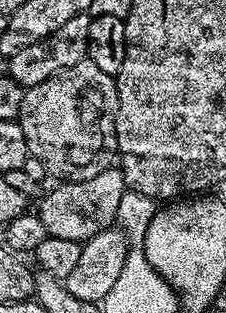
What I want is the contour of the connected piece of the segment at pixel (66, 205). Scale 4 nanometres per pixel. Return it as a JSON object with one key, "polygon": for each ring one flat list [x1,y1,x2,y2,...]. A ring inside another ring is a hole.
{"polygon":[[114,166,95,174,95,178,70,180,56,185,45,197,40,197,41,205,35,214,43,222,46,233,55,238,71,238,71,242,84,242,95,238,103,230,114,227,119,200,127,190,125,175,120,167]]}

